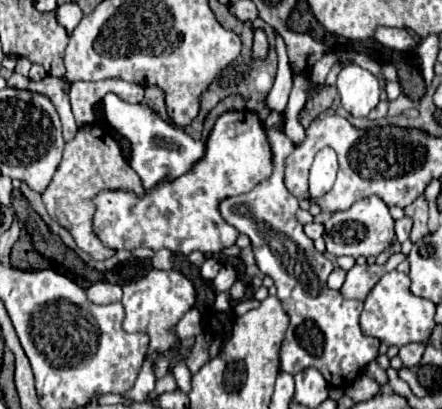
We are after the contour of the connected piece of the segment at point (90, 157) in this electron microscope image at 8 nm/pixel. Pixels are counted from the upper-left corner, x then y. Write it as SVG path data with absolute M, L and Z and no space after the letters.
M88 125L88 129L80 129L76 137L66 143L62 161L50 185L46 187L46 191L42 191L42 201L50 217L56 219L64 229L68 229L76 245L84 249L88 255L92 255L96 261L104 261L116 255L116 251L106 247L94 233L94 225L92 225L96 213L94 197L100 191L132 191L138 197L146 195L138 173L124 161L118 143L102 127Z

